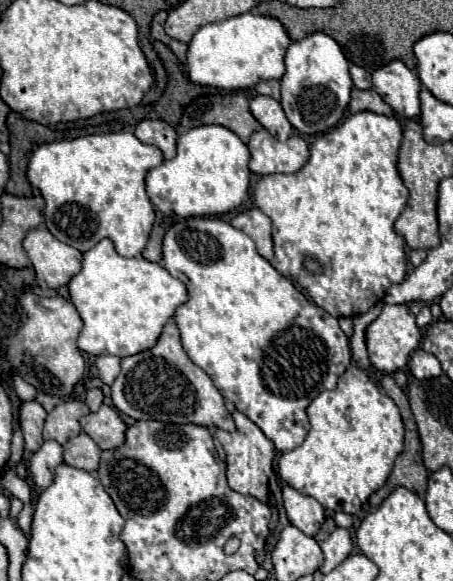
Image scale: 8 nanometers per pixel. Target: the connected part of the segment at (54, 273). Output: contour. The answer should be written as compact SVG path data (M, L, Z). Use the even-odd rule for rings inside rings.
M31 229L23 239L41 289L59 289L81 271L81 251L57 241L47 229Z

